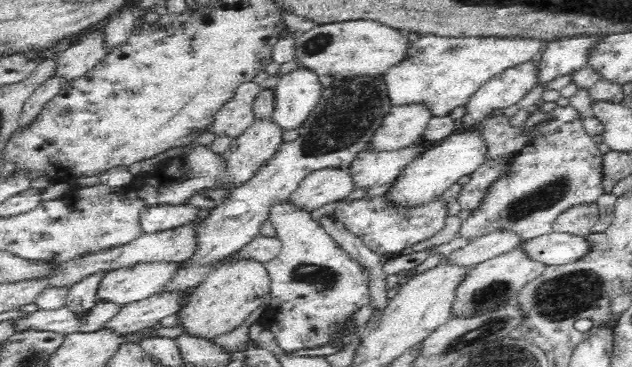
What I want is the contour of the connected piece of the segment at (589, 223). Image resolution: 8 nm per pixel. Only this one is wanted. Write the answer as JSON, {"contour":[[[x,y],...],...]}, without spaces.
{"contour":[[[597,201],[567,207],[552,222],[555,232],[568,232],[577,236],[590,234],[590,228],[598,221],[599,205]]]}

